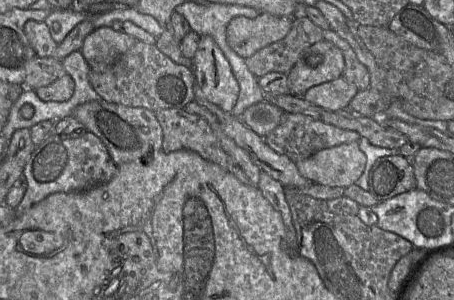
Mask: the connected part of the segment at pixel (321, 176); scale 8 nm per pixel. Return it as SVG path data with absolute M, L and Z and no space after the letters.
M351 142L320 150L295 165L312 183L346 188L356 184L363 174L366 156L359 149L358 142Z

